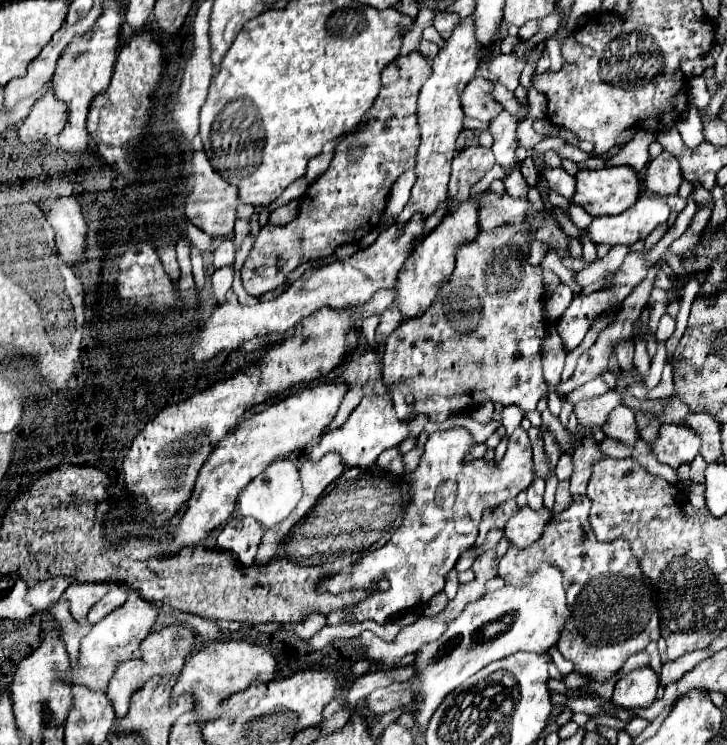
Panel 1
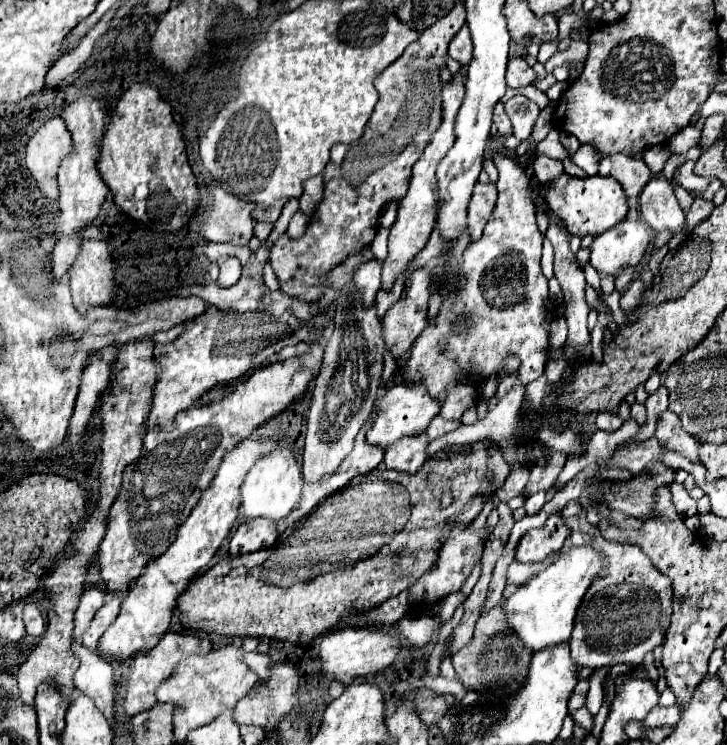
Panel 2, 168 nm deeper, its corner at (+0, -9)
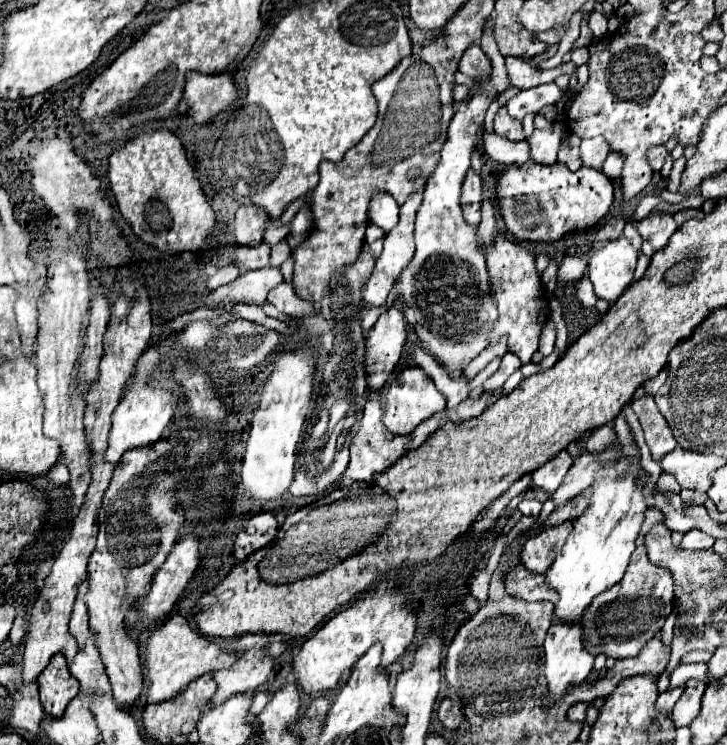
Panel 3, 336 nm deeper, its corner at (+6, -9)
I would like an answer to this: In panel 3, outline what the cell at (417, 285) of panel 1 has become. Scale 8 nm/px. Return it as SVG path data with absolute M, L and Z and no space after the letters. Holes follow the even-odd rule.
M392 304L366 334L364 366L368 376L368 392L374 396L392 376L402 348L406 344L406 320L402 318L402 304Z

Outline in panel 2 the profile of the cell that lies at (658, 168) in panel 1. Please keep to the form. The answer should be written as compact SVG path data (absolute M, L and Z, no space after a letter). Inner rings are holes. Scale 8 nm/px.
M656 174L656 176L644 186L644 190L642 190L642 194L640 194L640 214L642 214L642 218L644 218L656 232L668 228L668 230L672 230L672 234L676 234L676 232L680 232L680 230L684 228L684 224L686 224L686 216L684 216L684 212L680 210L678 200L676 200L676 196L674 196L672 182L670 182L668 178L664 178L662 174Z

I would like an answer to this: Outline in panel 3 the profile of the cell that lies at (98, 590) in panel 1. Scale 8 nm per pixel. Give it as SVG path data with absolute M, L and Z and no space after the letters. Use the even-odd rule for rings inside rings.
M88 582L80 584L76 602L74 602L74 610L72 610L72 618L70 618L70 634L78 640L78 646L82 648L84 642L90 638L90 626L88 626L88 610L84 604L84 596L88 590Z

